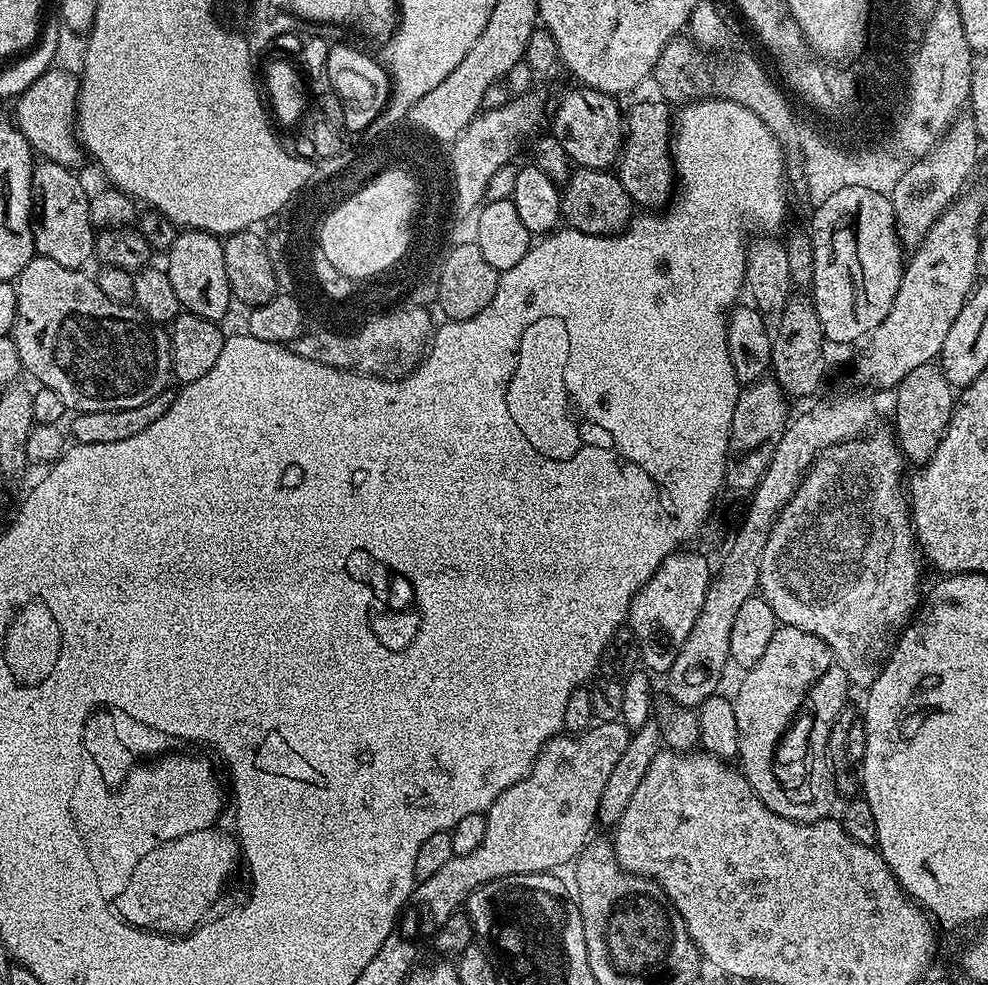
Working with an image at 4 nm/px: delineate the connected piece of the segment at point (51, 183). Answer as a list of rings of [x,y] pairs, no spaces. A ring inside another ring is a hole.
[[[41,159],[32,170],[32,203],[34,205],[34,219],[32,233],[37,256],[45,256],[58,262],[58,266],[67,268],[85,267],[84,263],[94,256],[94,229],[90,218],[90,192],[84,189],[82,181],[76,177],[77,173],[66,166],[58,166],[58,162]]]

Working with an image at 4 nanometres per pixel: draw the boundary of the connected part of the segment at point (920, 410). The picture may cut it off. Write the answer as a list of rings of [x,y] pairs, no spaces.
[[[936,362],[917,366],[896,385],[894,395],[896,395],[894,432],[898,437],[901,453],[909,461],[926,462],[934,454],[934,450],[938,450],[940,440],[944,437],[944,431],[948,429],[952,417],[954,389],[952,383],[948,381],[948,373]]]

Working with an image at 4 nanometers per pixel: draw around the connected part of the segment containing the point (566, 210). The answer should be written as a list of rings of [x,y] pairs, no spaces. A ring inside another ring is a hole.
[[[577,167],[563,185],[560,212],[567,227],[582,234],[603,236],[623,232],[633,219],[634,205],[615,173],[607,169]]]

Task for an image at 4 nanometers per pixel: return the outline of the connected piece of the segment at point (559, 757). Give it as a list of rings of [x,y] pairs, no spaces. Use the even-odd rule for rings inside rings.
[[[601,721],[582,733],[561,734],[548,740],[535,762],[527,769],[528,774],[504,790],[488,808],[485,813],[485,837],[477,850],[468,856],[452,856],[433,877],[415,885],[412,896],[419,916],[419,935],[433,937],[448,916],[467,903],[469,894],[486,882],[522,873],[552,872],[556,866],[571,863],[591,837],[590,830],[597,821],[597,808],[601,804],[606,781],[629,745],[631,733],[623,721]]]

